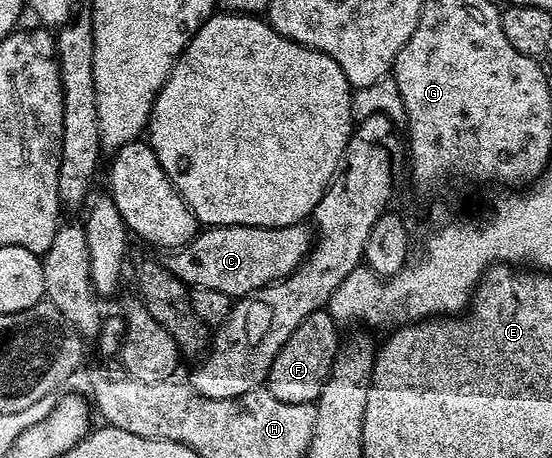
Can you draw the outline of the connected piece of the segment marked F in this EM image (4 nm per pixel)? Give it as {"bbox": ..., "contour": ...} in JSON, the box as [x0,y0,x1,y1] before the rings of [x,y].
{"bbox":[265,309,340,403],"contour":[[[317,309],[296,331],[292,331],[292,339],[280,347],[276,359],[266,376],[265,388],[270,390],[280,403],[314,403],[332,371],[332,363],[338,354],[340,344],[340,326],[326,309]]]}

